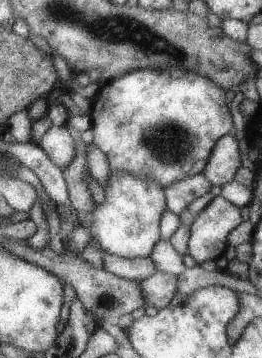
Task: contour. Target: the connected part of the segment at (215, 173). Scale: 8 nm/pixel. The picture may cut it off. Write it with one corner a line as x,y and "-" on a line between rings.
225,134
215,142
201,174
209,184
221,187
227,182
234,181
237,168
244,163
246,161
241,158
239,144
237,144
234,134

